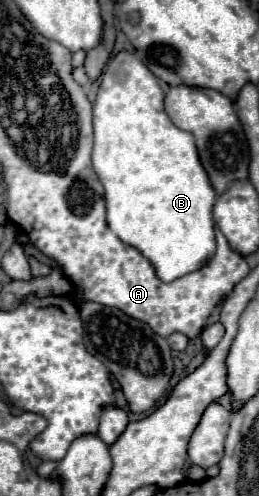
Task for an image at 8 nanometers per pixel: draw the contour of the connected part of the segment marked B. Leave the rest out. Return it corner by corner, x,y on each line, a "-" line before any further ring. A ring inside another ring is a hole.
120,51
102,73
94,101
92,165
104,187
108,227
126,245
136,247
156,269
162,281
174,281
200,269
216,251
212,207
216,193
200,165
194,135
178,129
164,111
164,91
158,79
134,53

